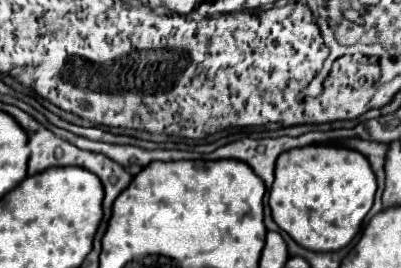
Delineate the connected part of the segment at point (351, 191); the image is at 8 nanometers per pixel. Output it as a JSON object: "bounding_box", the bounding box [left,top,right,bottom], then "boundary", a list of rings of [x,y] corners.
{"bounding_box":[269,145,377,251],"boundary":[[[309,145],[281,153],[269,193],[273,221],[311,251],[337,251],[351,243],[373,207],[377,177],[365,155],[347,147]]]}

